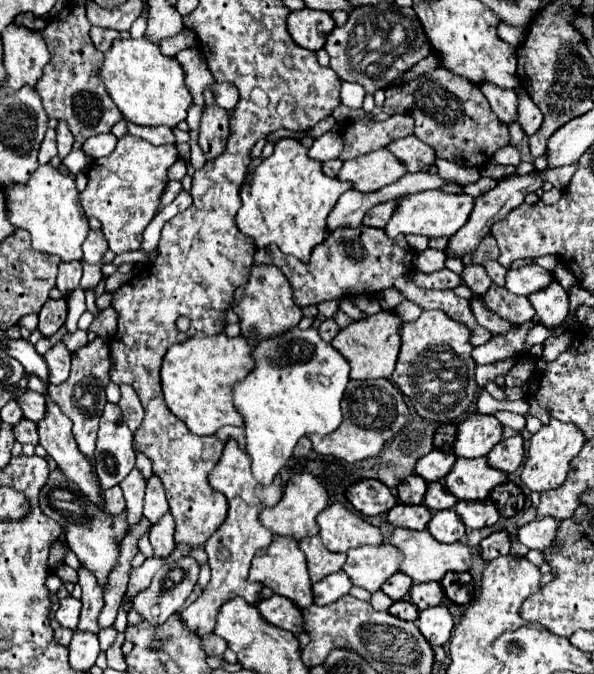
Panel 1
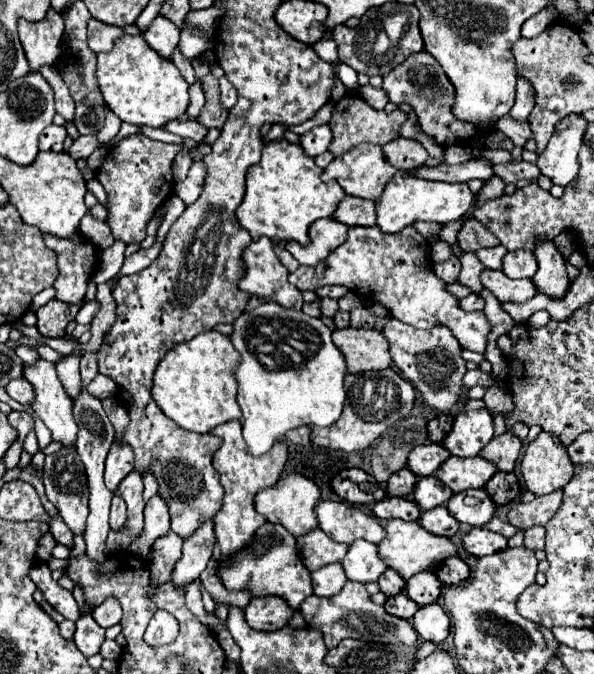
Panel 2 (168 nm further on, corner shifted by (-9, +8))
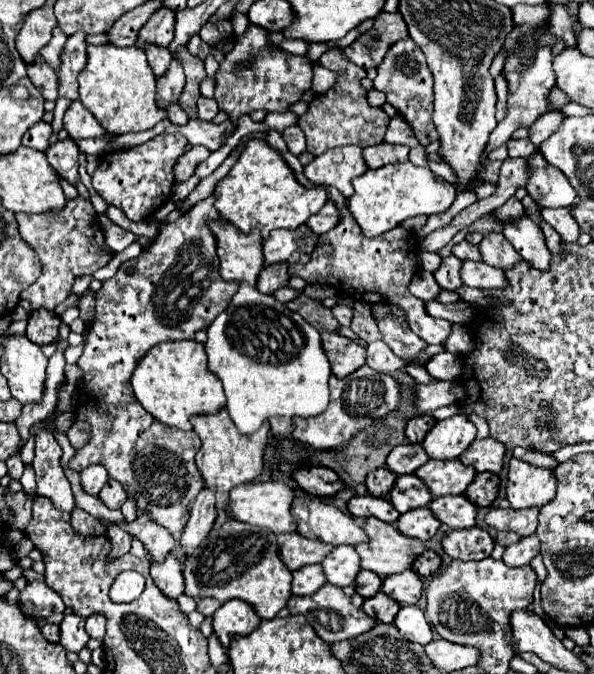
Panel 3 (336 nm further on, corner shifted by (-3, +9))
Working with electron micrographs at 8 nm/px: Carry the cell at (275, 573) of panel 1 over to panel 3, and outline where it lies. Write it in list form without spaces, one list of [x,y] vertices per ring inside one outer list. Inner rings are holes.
[[[226,519],[222,525],[216,523],[208,537],[190,555],[186,555],[182,573],[186,587],[184,595],[192,597],[194,601],[202,597],[214,597],[220,603],[242,599],[250,603],[262,619],[274,619],[290,599],[292,573],[284,563],[280,563],[276,535],[272,531],[250,527],[248,523],[238,523],[232,519]]]

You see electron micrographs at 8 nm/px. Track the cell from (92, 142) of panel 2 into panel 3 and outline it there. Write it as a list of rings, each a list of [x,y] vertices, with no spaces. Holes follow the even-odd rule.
[[[72,139],[58,141],[46,151],[48,163],[54,167],[56,173],[66,177],[70,183],[78,179],[78,147]]]

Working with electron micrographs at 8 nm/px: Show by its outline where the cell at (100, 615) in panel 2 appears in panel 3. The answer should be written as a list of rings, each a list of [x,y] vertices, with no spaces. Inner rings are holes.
[[[90,615],[86,619],[86,633],[98,641],[102,641],[106,633],[106,617],[104,615]]]

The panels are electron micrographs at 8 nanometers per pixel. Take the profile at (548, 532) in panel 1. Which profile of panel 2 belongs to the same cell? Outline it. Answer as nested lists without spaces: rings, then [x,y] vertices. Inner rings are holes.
[[[532,526],[524,532],[524,548],[528,550],[544,550],[546,530],[544,526]]]

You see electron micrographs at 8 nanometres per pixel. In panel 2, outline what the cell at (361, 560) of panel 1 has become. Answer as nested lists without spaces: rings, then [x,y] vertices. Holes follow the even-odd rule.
[[[356,540],[350,546],[348,554],[344,556],[342,566],[350,580],[362,582],[362,584],[378,582],[378,578],[388,568],[386,562],[378,554],[378,546],[368,540]]]

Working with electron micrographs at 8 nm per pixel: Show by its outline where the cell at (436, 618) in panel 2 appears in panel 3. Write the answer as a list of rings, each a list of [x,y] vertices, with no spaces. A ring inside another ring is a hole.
[[[416,605],[402,607],[394,617],[394,625],[412,643],[428,645],[432,641],[432,627],[426,621],[424,611],[420,611]]]

